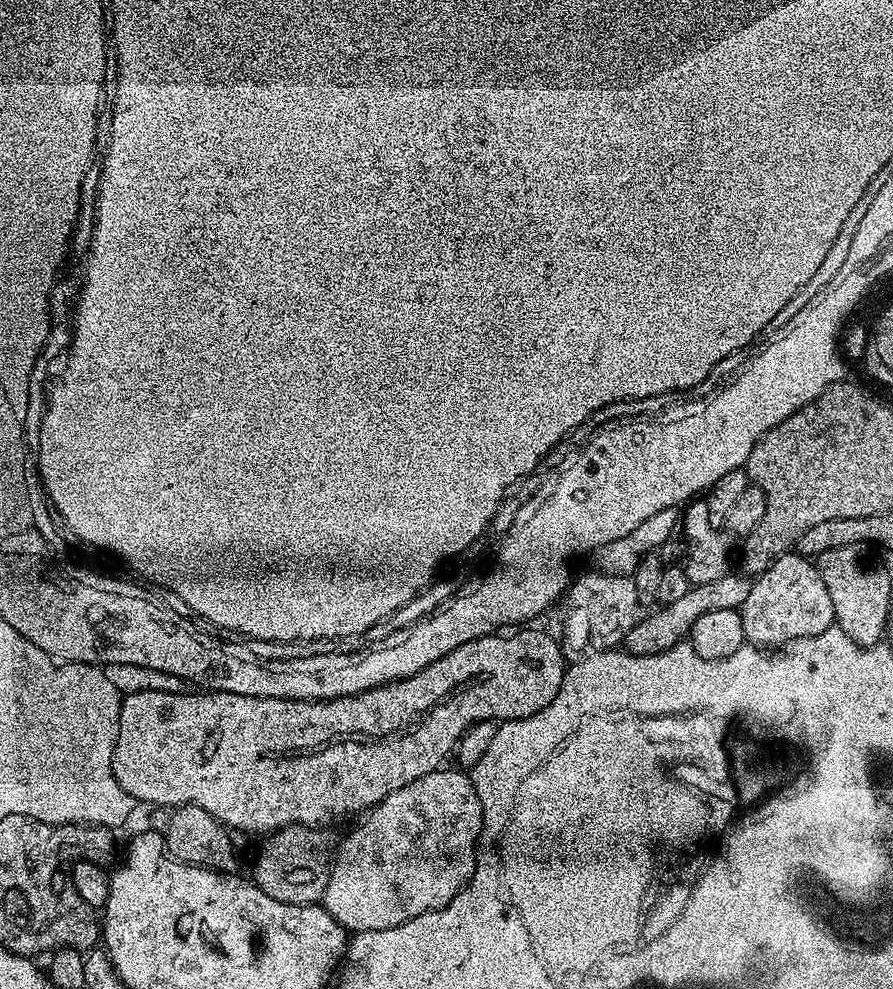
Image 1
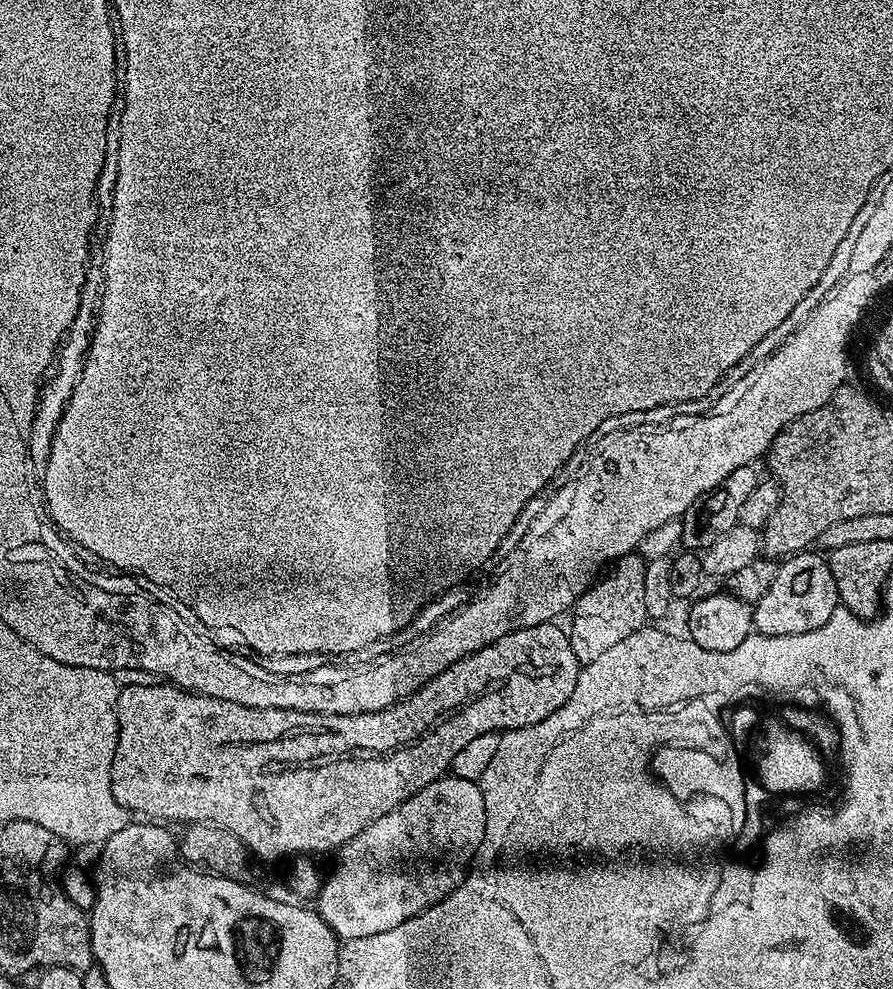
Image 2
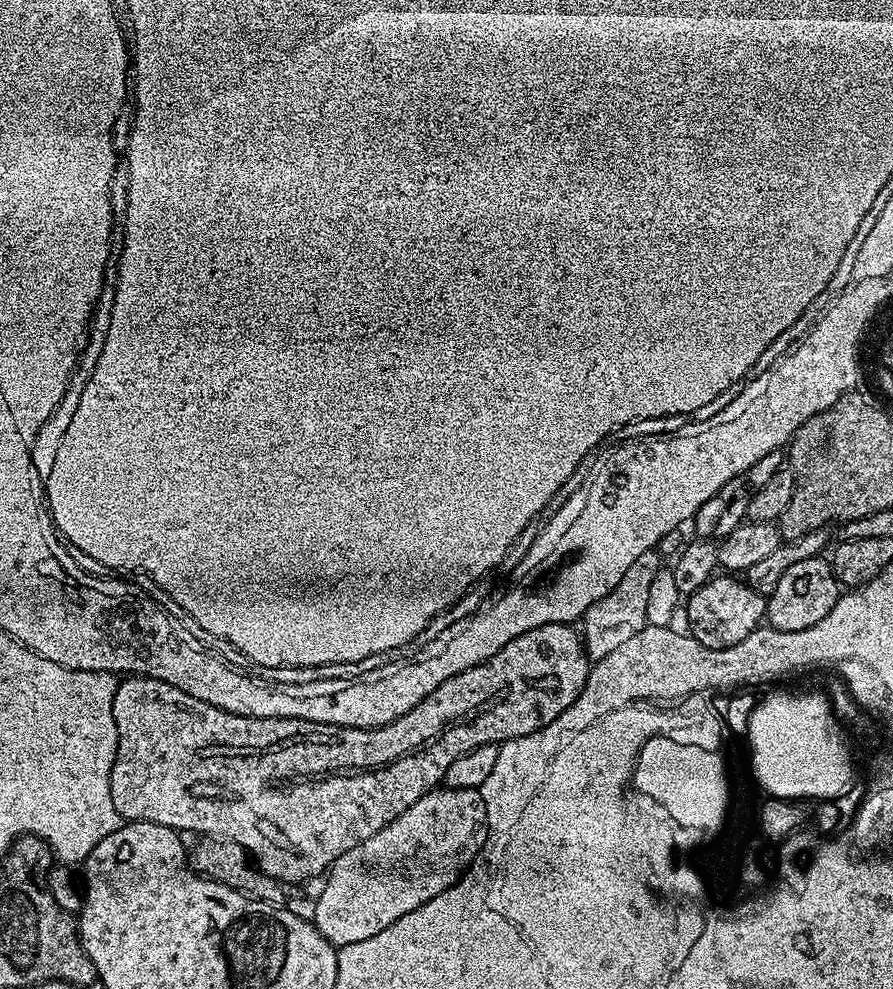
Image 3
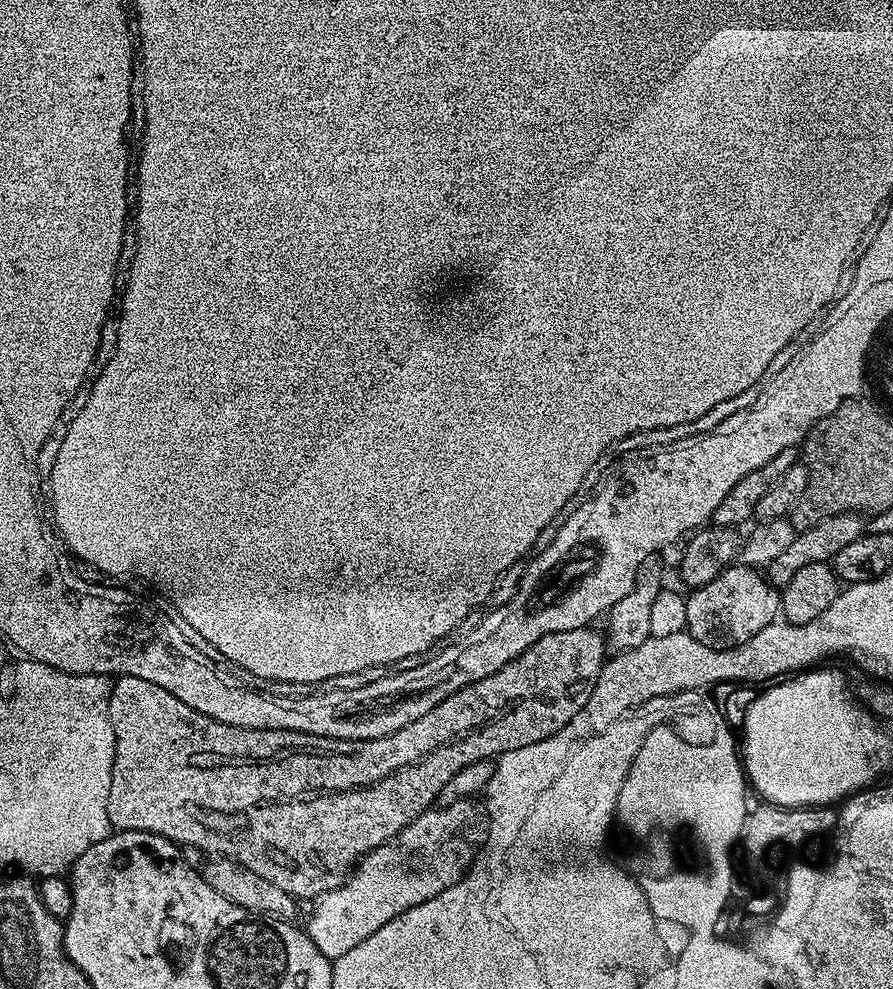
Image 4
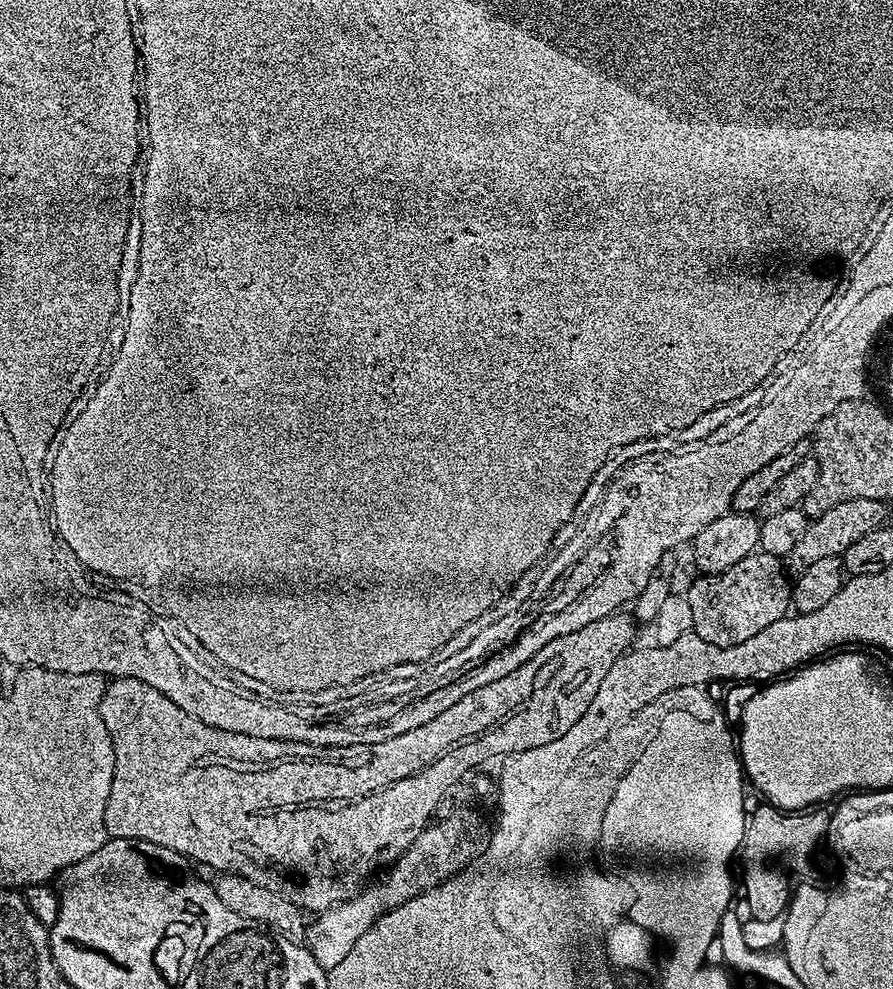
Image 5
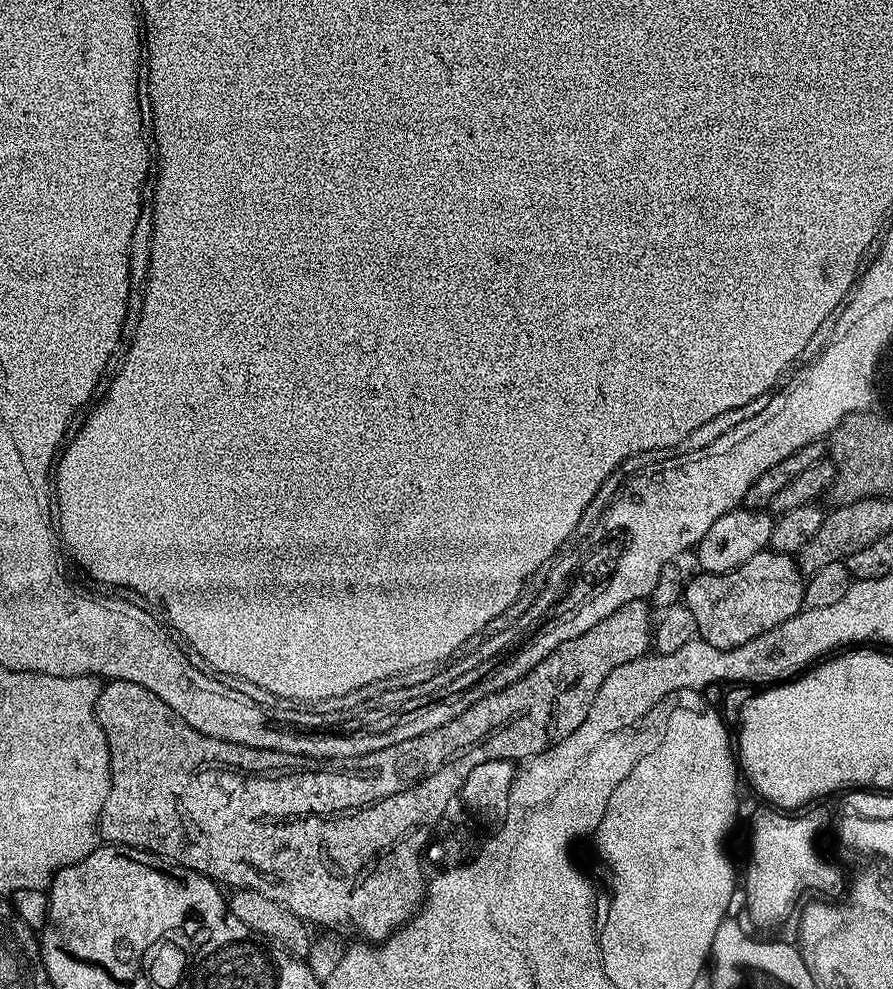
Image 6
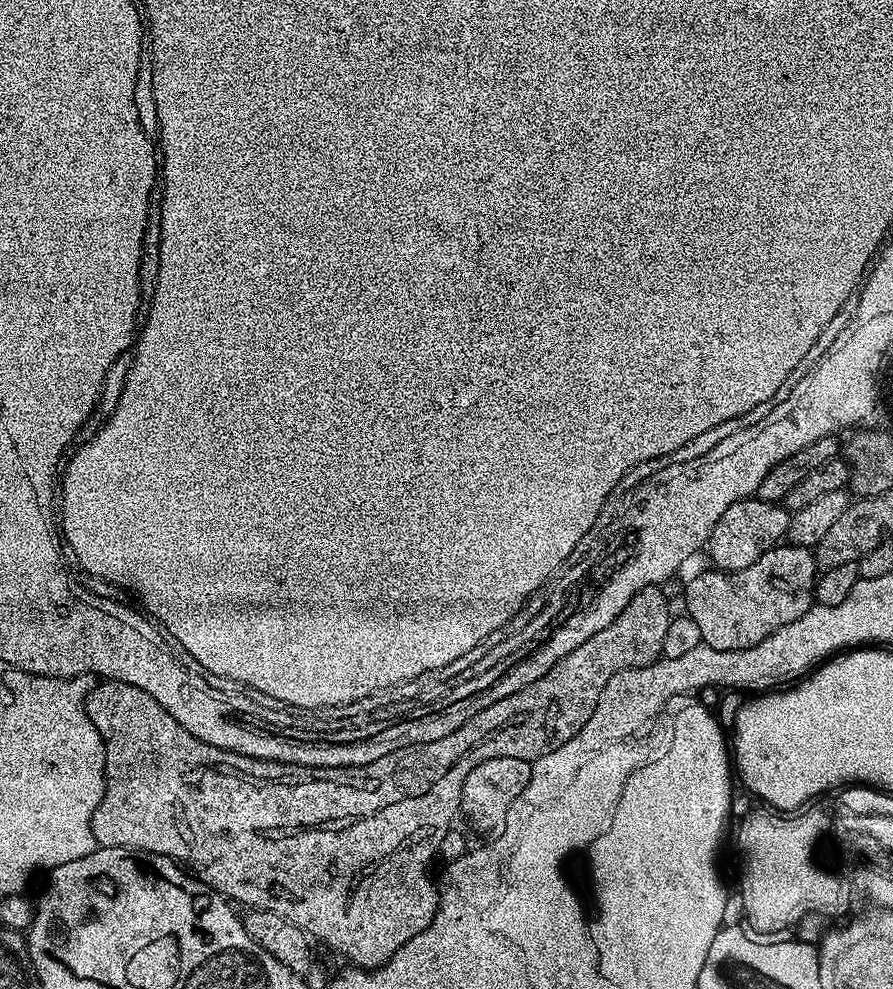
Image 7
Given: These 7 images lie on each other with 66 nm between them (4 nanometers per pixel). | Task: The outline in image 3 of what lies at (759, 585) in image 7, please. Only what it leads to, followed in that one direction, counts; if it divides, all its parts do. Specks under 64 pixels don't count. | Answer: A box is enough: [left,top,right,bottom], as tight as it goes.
[686,574,766,648]

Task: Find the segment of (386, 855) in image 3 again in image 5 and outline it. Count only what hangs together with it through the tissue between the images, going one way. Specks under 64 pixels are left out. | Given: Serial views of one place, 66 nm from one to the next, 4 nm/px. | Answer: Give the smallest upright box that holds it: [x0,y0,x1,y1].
[306,812,490,970]

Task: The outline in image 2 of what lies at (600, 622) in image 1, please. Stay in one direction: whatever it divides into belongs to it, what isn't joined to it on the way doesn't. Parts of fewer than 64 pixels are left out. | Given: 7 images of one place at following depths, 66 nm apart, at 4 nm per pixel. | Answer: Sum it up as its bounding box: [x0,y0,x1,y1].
[568,552,648,665]

